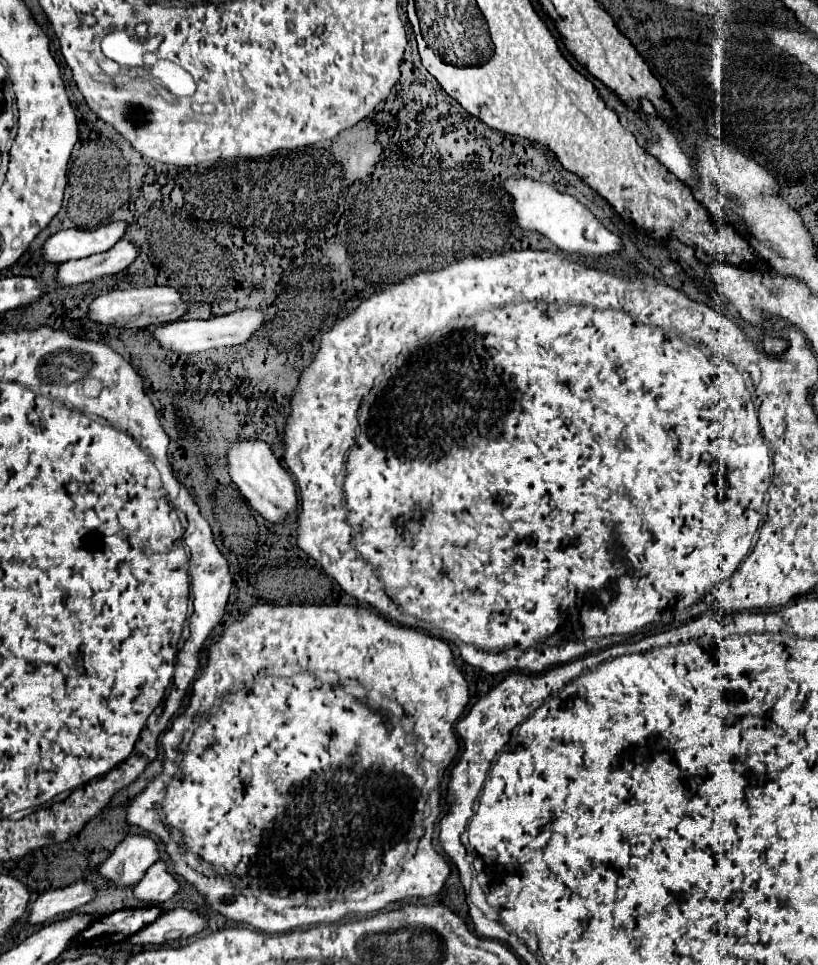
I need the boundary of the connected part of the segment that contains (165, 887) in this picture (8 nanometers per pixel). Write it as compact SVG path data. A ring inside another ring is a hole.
M156 861L142 877L142 881L138 881L134 895L138 899L150 901L150 903L162 903L166 899L170 899L176 891L178 891L178 881L176 877L168 871L166 861Z

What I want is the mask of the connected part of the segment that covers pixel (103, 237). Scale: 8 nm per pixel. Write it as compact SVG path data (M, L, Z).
M112 221L96 229L66 229L58 231L44 243L44 257L50 263L66 263L94 253L108 251L128 229L126 221Z

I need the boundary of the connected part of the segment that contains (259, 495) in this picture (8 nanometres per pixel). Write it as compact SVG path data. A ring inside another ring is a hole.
M242 441L228 453L230 477L248 499L248 503L272 525L282 525L290 515L296 513L296 487L292 477L282 469L278 459L272 455L264 441Z

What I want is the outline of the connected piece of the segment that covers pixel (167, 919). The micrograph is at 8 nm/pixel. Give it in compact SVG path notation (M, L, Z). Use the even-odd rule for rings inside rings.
M174 909L162 913L158 921L146 925L142 931L130 937L132 943L168 943L172 939L188 939L202 933L208 927L208 919L198 911Z

